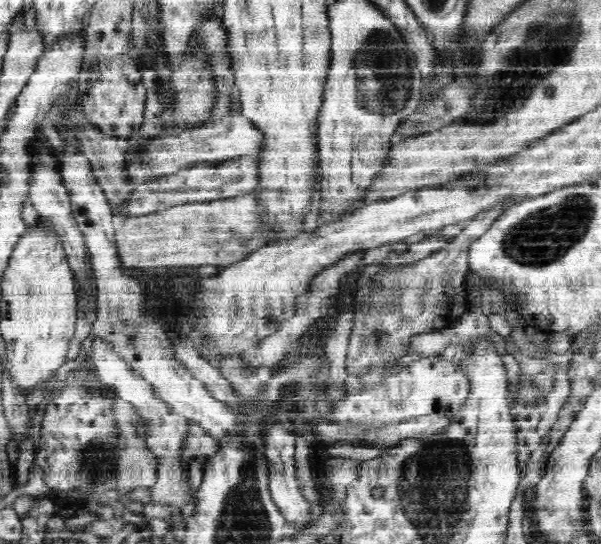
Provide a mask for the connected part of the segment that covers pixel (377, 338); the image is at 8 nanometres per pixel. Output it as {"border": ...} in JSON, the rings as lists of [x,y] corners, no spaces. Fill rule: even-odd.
{"border":[[[499,206],[495,210],[479,214],[478,218],[467,222],[454,239],[449,241],[441,250],[432,253],[423,259],[415,259],[411,263],[387,265],[377,273],[361,273],[357,279],[357,293],[353,299],[355,309],[353,315],[354,325],[350,333],[348,351],[346,355],[346,371],[349,375],[357,376],[367,365],[375,361],[389,361],[401,357],[409,347],[409,339],[421,332],[442,330],[456,321],[468,310],[468,293],[466,290],[465,273],[469,268],[468,251],[473,241],[482,237],[491,227],[494,219],[503,213],[507,207]]]}

